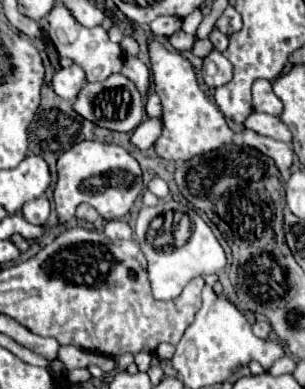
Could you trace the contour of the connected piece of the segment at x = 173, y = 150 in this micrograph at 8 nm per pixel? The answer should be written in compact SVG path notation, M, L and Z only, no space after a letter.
M156 40L150 42L150 60L154 88L162 100L162 134L154 142L154 152L162 160L188 162L194 156L204 156L232 144L234 132L228 128L220 108L216 108L216 104L200 90L192 64L180 54L166 50Z

